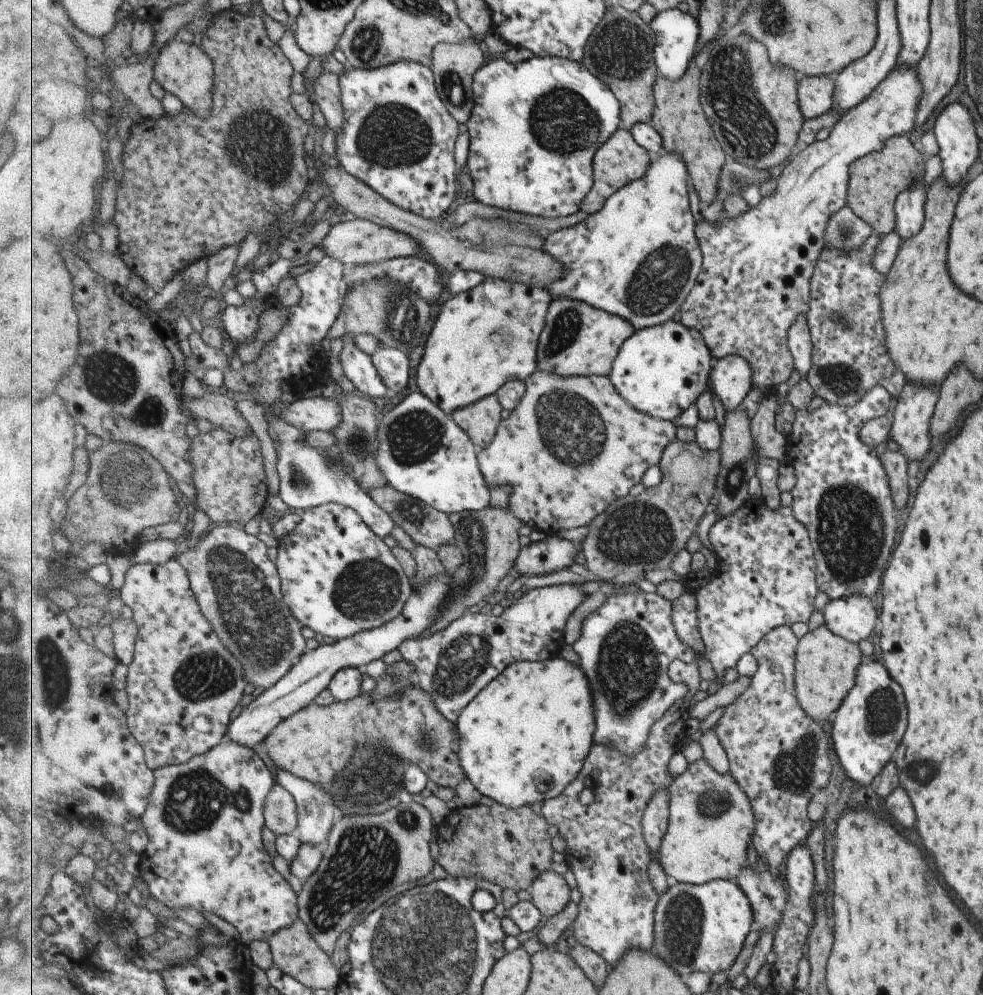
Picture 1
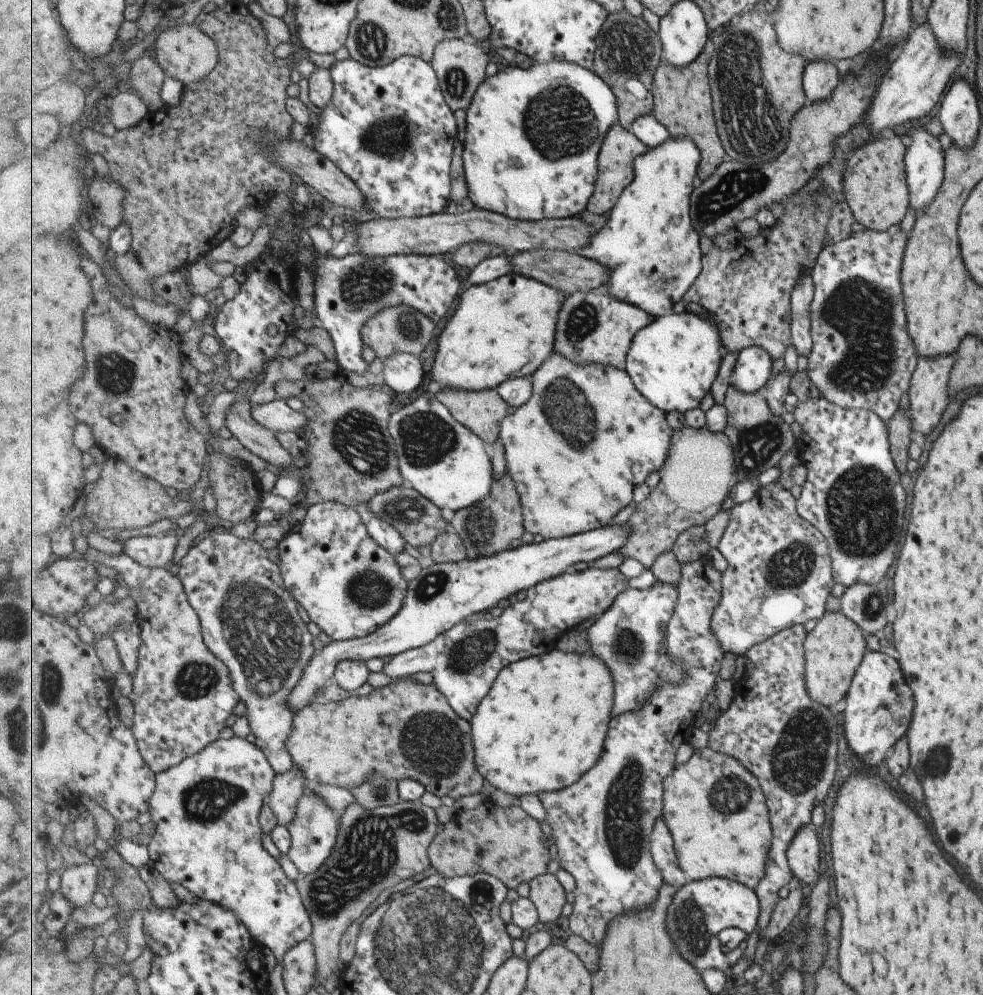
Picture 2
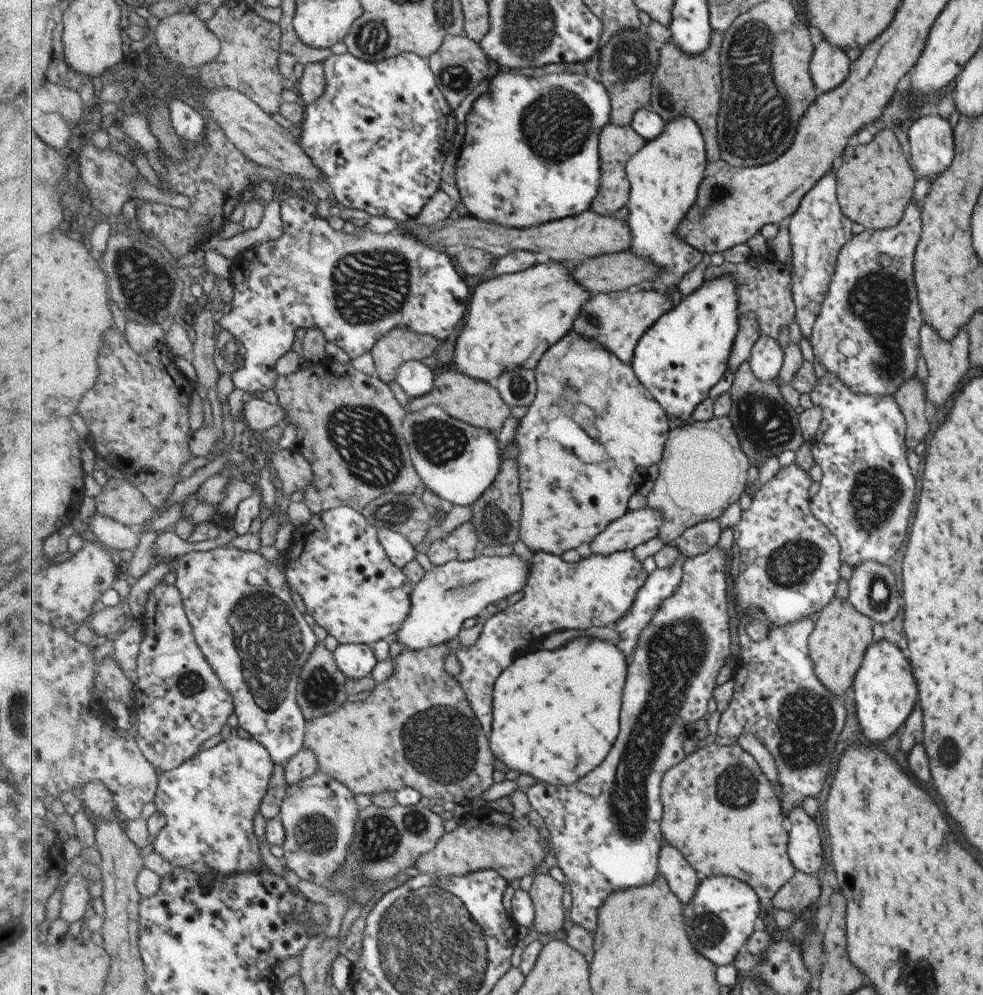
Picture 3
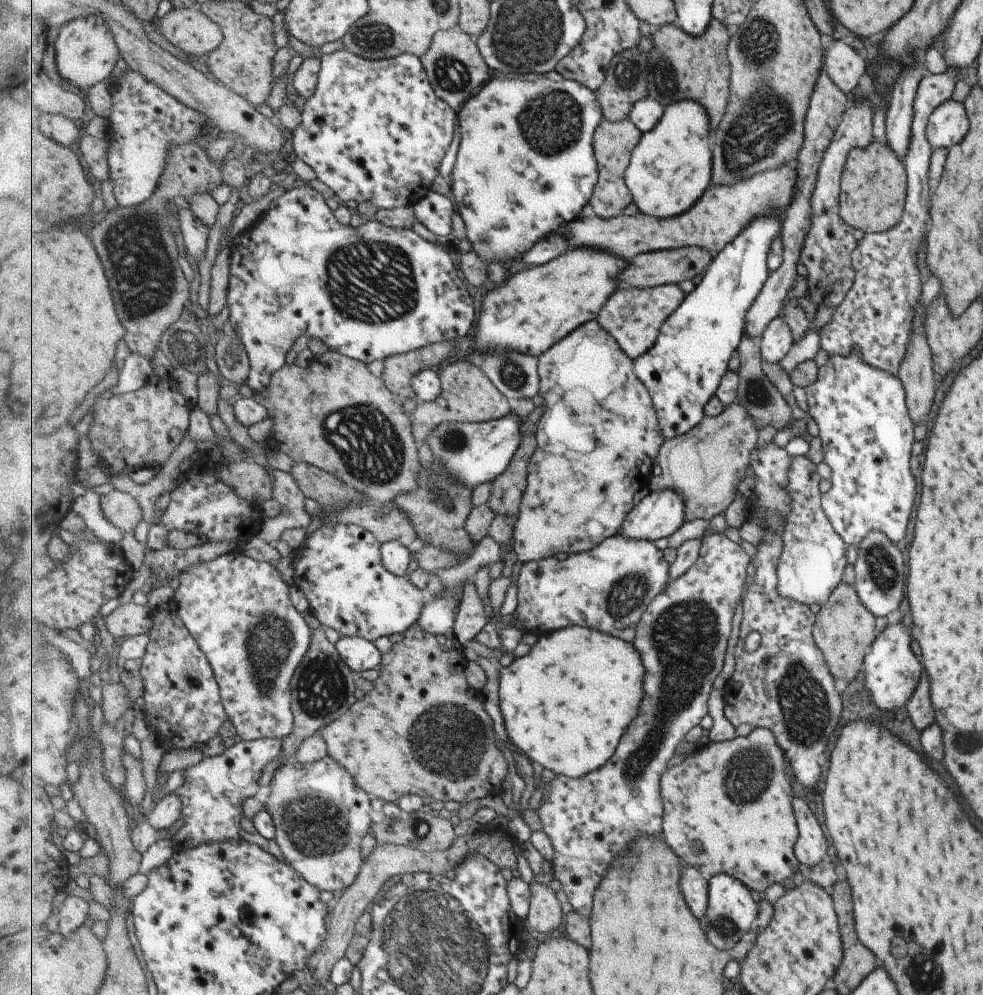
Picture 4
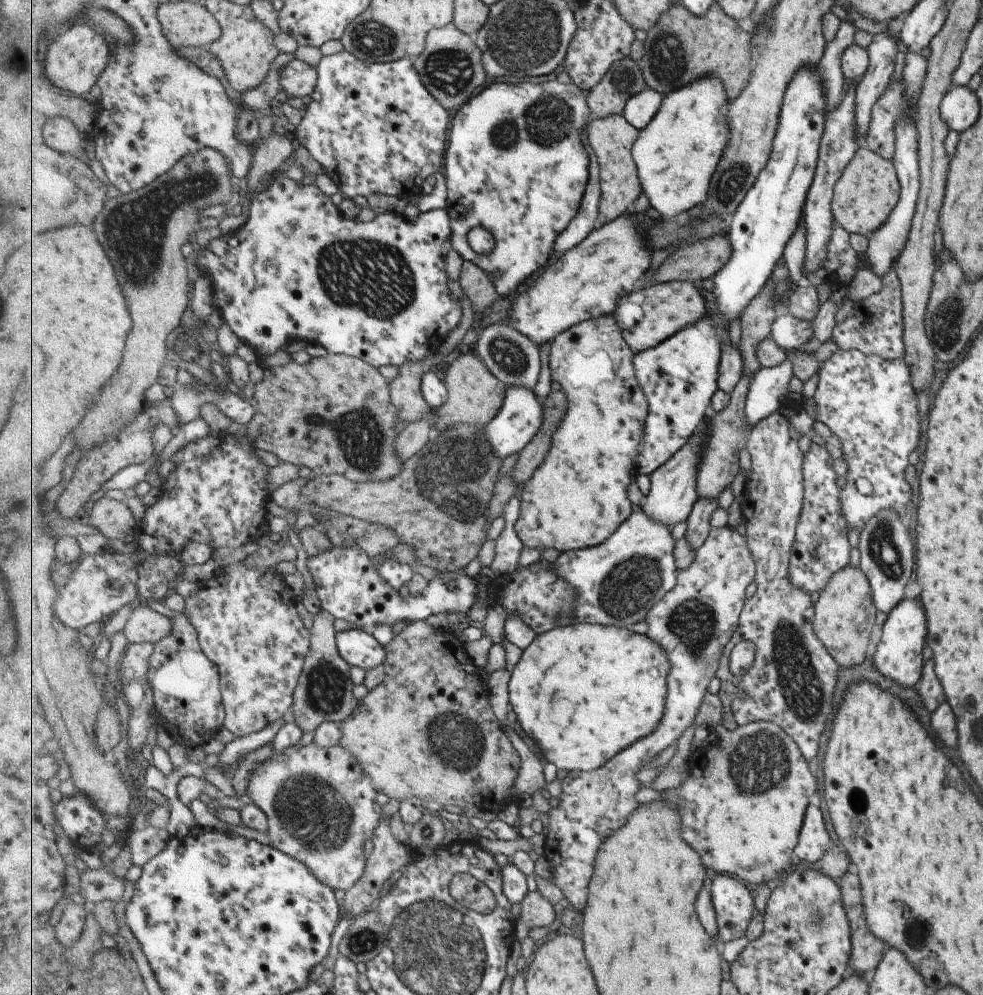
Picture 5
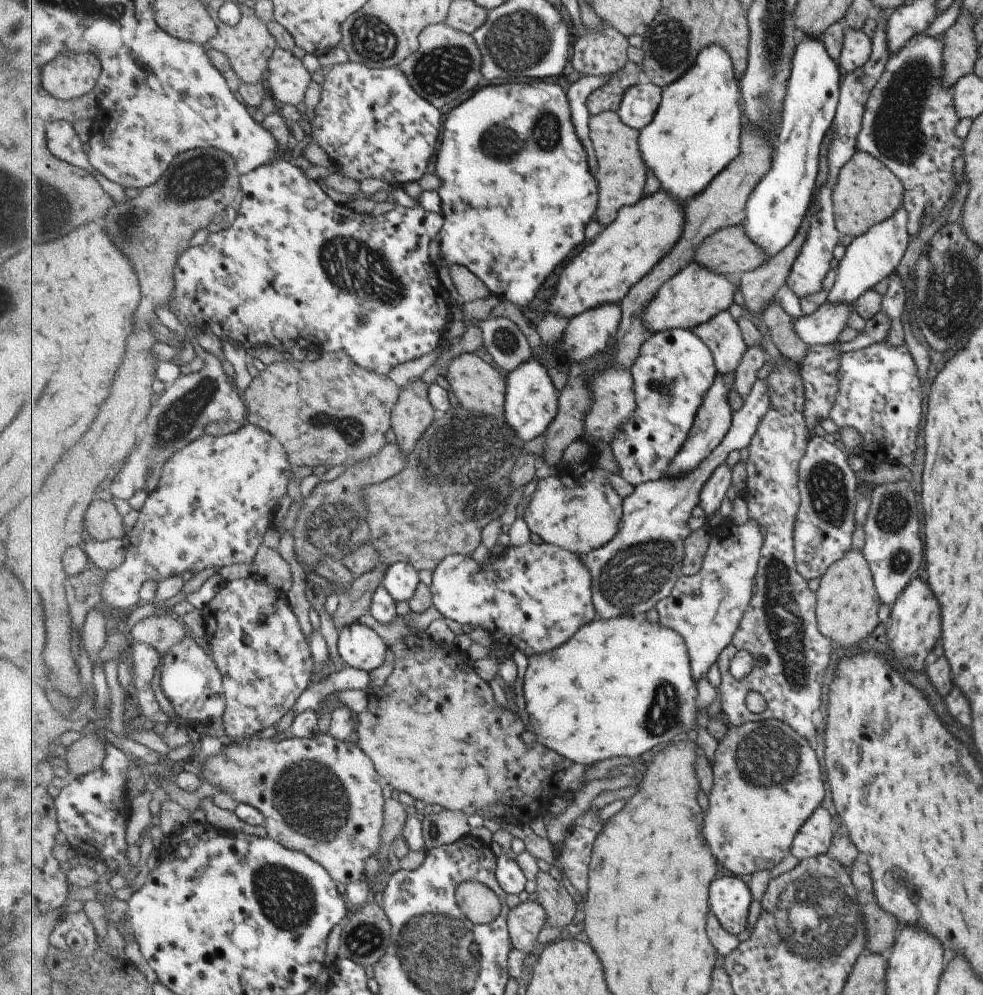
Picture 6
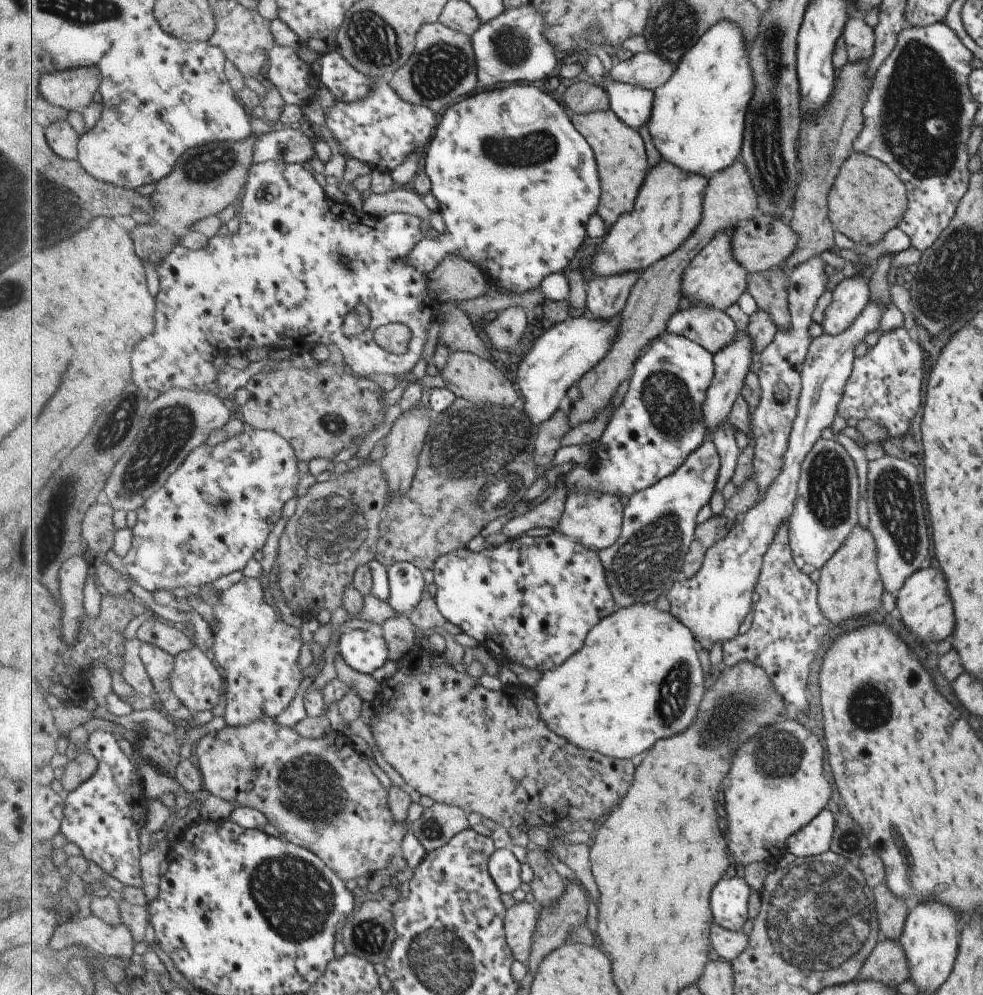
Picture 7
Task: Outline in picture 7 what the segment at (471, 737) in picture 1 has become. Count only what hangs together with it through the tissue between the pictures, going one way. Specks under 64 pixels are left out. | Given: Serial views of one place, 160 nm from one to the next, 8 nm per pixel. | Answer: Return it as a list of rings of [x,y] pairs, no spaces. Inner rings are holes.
[[[655,601],[617,609],[593,627],[584,647],[565,664],[541,674],[534,688],[541,719],[553,732],[586,751],[620,759],[645,754],[661,739],[671,738],[696,722],[706,692],[697,642],[692,629],[671,611],[659,610]]]

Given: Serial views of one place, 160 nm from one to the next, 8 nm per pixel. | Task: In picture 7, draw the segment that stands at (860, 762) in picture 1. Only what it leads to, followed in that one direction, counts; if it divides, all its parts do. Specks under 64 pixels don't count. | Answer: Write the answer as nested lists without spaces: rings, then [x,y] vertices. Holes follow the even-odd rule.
[[[925,568],[909,575],[901,588],[896,592],[896,608],[894,612],[901,622],[918,640],[939,642],[949,639],[953,632],[953,616],[951,616],[951,602],[945,592],[945,580],[939,568]]]

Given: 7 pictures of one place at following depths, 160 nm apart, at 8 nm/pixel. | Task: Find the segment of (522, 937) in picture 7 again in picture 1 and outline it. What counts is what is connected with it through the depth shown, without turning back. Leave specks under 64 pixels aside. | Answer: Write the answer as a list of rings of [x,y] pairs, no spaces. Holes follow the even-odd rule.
[[[551,869],[535,879],[530,891],[532,901],[549,919],[563,912],[571,902],[571,888],[567,880]]]

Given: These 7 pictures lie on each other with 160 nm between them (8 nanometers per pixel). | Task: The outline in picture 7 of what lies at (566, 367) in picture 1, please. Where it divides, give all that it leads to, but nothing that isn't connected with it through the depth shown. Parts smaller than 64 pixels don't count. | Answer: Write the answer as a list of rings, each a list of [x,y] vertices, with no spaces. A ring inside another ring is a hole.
[[[737,228],[721,231],[720,234],[717,234],[712,242],[709,243],[695,259],[693,259],[693,262],[689,264],[688,270],[685,271],[684,274],[682,294],[689,298],[691,304],[690,307],[693,305],[704,304],[726,311],[729,307],[732,307],[733,304],[737,304],[737,302],[739,302],[739,298],[743,296],[743,292],[748,290],[748,269],[734,256],[733,232],[735,232],[735,230],[737,230]]]

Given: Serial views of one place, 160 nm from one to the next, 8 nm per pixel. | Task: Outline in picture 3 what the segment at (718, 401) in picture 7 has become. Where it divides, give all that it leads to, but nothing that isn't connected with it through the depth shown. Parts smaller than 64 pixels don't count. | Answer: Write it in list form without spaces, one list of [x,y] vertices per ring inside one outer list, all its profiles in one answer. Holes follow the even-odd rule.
[[[646,505],[640,509],[626,511],[589,545],[591,554],[607,556],[645,544],[651,538],[660,536],[665,521],[662,508]]]

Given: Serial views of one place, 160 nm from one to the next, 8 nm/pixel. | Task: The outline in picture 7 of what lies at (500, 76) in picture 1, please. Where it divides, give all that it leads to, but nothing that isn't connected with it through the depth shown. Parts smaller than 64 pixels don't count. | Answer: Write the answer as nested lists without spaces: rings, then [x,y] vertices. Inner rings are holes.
[[[511,84],[508,88],[495,88],[495,90],[479,92],[450,106],[441,115],[441,124],[436,128],[433,140],[425,148],[421,162],[432,182],[431,193],[440,202],[440,213],[443,216],[446,228],[444,235],[437,236],[438,240],[424,238],[419,242],[417,248],[408,256],[406,264],[420,269],[422,273],[429,274],[435,270],[435,267],[439,267],[449,255],[461,255],[473,264],[478,265],[483,272],[486,270],[489,273],[491,278],[488,278],[488,280],[491,286],[510,293],[529,292],[533,288],[541,290],[541,283],[549,274],[563,273],[563,270],[569,266],[569,262],[575,258],[579,246],[585,242],[587,222],[593,214],[597,214],[599,198],[602,195],[600,167],[592,145],[589,144],[586,136],[581,134],[576,124],[571,122],[571,116],[567,114],[567,110],[553,96],[549,96],[547,92],[537,88],[535,84]],[[525,150],[529,152],[527,156],[523,156]]]

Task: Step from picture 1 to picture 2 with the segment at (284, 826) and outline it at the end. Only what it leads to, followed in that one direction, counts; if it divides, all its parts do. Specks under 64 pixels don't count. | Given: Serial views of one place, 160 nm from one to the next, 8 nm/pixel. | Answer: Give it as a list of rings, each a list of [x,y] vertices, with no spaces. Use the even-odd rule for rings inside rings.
[[[294,765],[287,772],[276,774],[274,791],[269,796],[267,803],[276,812],[281,824],[289,824],[292,821],[296,804],[307,791],[305,788],[306,774],[301,767]]]

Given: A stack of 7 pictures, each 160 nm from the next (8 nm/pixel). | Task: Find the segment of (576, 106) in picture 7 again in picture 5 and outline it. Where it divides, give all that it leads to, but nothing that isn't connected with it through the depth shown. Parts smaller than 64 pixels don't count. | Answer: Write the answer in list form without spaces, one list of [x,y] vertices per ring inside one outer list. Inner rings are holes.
[[[629,57],[615,63],[607,76],[587,94],[593,116],[623,115],[629,100],[647,87],[644,72],[635,59]]]

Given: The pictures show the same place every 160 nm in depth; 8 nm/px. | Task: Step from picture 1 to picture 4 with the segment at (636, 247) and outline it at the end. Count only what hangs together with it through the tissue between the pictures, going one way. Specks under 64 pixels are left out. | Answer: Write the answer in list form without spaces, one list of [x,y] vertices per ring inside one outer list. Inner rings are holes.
[[[683,100],[664,108],[664,116],[657,128],[645,133],[637,144],[625,174],[641,214],[673,219],[696,207],[711,186],[714,154],[709,140],[711,120],[704,105],[695,100]]]

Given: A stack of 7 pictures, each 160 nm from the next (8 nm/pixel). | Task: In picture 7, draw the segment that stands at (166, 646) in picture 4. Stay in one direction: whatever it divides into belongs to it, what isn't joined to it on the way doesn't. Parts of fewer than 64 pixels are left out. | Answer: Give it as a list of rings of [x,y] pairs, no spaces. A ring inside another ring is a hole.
[[[197,646],[175,658],[170,678],[174,694],[193,714],[213,710],[221,702],[225,681],[217,663]]]

